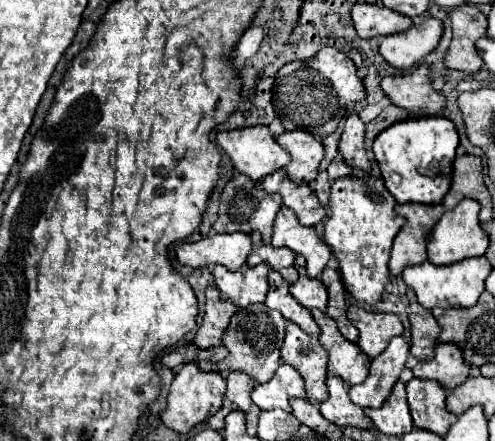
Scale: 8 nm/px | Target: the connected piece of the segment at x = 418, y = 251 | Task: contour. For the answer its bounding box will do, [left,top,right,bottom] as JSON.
[390,203,444,275]

